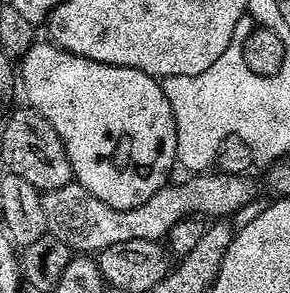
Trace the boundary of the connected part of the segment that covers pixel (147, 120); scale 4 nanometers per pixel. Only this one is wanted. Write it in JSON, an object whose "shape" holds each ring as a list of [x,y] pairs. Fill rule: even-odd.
{"shape":[[[36,42],[28,50],[28,54],[21,56],[20,64],[22,64],[22,72],[20,68],[20,84],[22,80],[22,88],[26,91],[25,103],[39,112],[53,126],[56,134],[60,134],[60,138],[64,142],[64,150],[72,162],[74,180],[84,190],[88,190],[88,194],[100,198],[100,202],[104,202],[116,210],[128,210],[129,208],[140,206],[144,202],[148,202],[148,198],[152,198],[152,194],[159,192],[167,181],[171,179],[170,167],[175,167],[176,164],[176,122],[172,114],[172,106],[168,106],[168,98],[164,98],[164,90],[161,83],[155,77],[144,74],[138,68],[125,68],[124,66],[116,66],[115,64],[96,62],[92,58],[84,58],[71,52],[65,52],[65,50],[59,48],[53,42],[45,43]]]}

